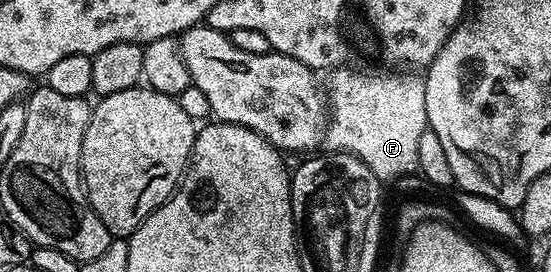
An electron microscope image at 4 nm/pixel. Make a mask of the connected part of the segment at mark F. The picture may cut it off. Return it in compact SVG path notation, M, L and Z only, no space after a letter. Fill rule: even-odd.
M349 66L345 67L340 67L334 70L331 70L329 72L330 75L330 91L328 87L328 143L331 143L332 146L331 148L337 149L339 152L342 153L349 153L354 156L356 156L360 162L362 162L364 165L368 165L368 169L374 174L376 178L378 178L379 181L386 181L386 179L398 179L401 177L401 175L410 175L410 174L415 174L415 172L418 171L418 158L416 157L416 153L418 152L418 146L420 142L420 133L424 133L428 129L428 124L426 121L426 84L423 82L421 78L418 79L416 76L417 74L414 73L386 73L390 75L365 75L364 72L362 71L350 71L354 70L351 69Z

